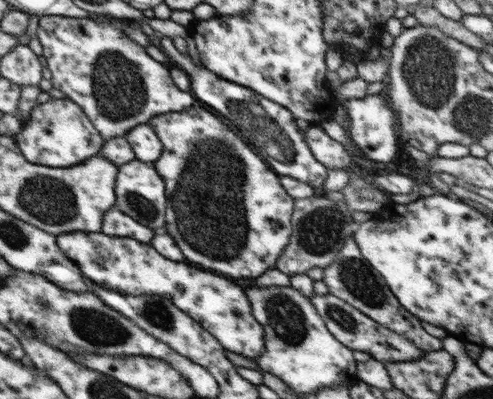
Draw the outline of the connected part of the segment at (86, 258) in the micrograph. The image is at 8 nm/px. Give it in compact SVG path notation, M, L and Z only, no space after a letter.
M91 232L91 234L61 234L57 238L57 244L61 250L83 270L87 278L97 282L99 286L109 286L109 290L119 290L123 294L157 294L157 296L167 296L177 308L181 308L185 314L189 314L195 322L199 322L205 330L209 331L225 348L231 352L237 352L247 358L257 358L263 354L264 332L261 326L252 315L251 305L244 291L244 284L237 286L227 278L221 278L217 274L209 274L205 270L193 268L183 262L171 262L157 254L149 244L141 244L133 238L109 238L101 232Z

